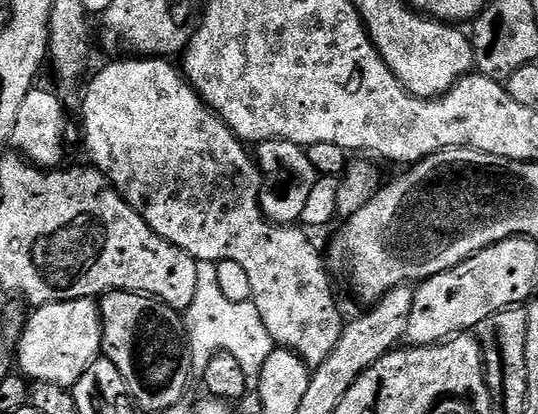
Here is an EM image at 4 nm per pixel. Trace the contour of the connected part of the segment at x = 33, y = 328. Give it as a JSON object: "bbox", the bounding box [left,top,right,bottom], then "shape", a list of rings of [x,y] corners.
{"bbox":[18,297,104,387],"shape":[[[83,297],[77,301],[52,301],[41,305],[27,318],[18,346],[18,369],[33,382],[45,381],[71,387],[101,356],[100,340],[104,327],[100,323],[100,306]]]}

